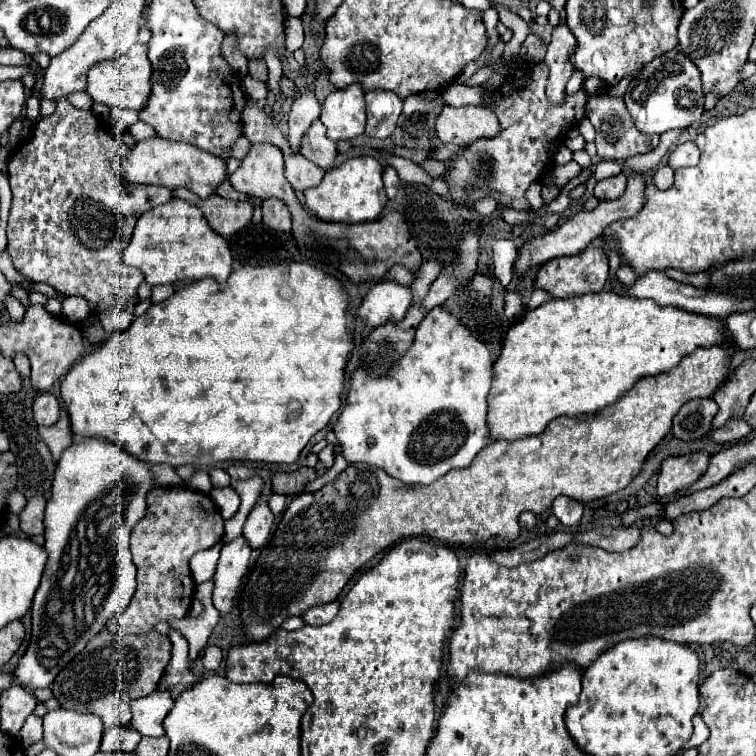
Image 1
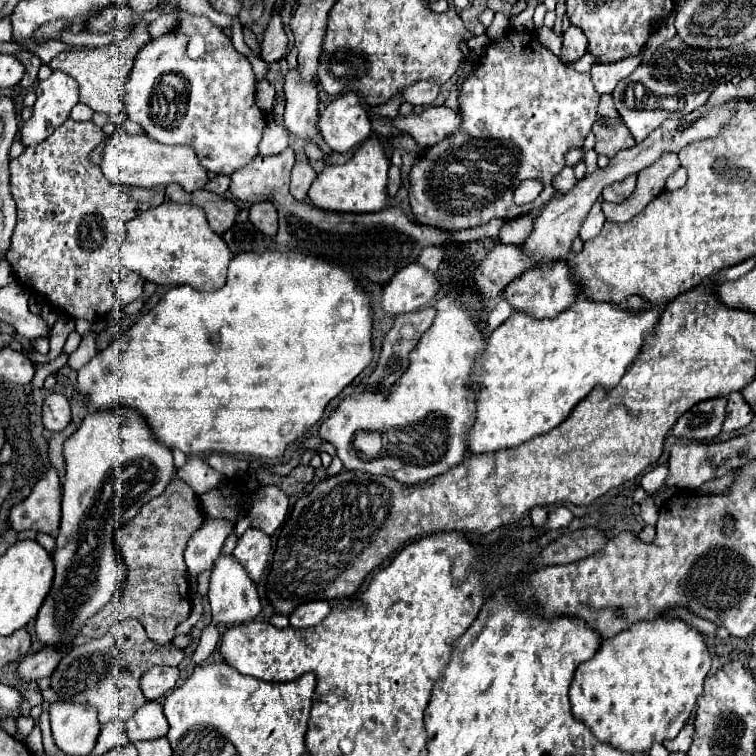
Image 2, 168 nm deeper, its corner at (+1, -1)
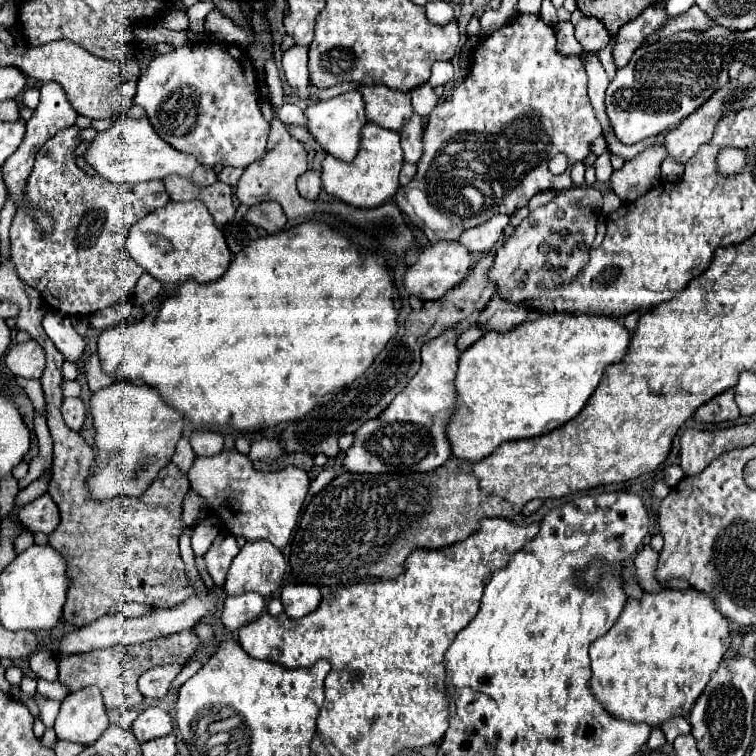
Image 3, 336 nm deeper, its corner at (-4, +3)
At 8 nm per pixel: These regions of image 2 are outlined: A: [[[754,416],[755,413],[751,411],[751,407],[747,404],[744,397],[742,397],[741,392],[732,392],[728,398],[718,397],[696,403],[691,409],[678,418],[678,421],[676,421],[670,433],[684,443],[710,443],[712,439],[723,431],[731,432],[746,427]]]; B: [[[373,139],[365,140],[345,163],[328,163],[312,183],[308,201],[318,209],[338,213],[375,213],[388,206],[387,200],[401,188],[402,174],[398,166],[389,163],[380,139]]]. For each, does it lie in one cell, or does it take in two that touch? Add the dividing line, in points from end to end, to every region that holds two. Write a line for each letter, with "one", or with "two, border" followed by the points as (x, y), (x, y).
A: two, border (727, 398), (721, 424), (722, 431)
B: two, border (389, 163), (386, 180), (386, 192), (389, 197)

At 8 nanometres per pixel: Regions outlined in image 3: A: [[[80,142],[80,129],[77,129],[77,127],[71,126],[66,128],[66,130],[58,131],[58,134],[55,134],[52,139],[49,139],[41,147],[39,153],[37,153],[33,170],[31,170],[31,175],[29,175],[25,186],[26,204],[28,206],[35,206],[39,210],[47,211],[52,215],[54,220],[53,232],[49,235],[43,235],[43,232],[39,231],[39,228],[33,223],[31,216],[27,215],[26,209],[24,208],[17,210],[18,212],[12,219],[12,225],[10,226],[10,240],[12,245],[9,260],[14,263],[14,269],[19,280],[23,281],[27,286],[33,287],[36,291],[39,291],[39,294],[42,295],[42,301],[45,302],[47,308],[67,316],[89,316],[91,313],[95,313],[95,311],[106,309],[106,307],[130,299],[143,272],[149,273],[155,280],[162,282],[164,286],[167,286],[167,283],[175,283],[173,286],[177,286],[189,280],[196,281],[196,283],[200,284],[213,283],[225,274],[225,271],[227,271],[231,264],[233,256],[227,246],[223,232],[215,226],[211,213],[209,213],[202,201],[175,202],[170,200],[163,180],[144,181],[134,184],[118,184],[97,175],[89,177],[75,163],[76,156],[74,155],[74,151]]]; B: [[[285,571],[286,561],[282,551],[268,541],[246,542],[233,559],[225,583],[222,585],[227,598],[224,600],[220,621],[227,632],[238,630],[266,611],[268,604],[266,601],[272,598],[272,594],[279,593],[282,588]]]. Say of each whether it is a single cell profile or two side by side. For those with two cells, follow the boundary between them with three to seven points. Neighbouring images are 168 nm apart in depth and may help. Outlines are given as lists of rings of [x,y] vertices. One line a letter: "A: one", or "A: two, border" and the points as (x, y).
A: two, border (170, 200), (165, 206), (143, 216), (128, 231), (125, 248), (144, 271)
B: two, border (227, 596), (253, 591), (260, 594), (266, 600)

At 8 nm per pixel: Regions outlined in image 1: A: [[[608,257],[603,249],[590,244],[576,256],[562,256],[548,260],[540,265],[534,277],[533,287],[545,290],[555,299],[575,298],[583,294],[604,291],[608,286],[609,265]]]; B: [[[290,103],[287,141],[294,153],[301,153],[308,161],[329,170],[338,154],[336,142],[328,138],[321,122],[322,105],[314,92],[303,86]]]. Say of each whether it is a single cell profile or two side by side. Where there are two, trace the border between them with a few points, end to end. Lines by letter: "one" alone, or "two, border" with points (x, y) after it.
A: one
B: two, border (319, 119), (316, 119), (302, 136), (300, 152)

